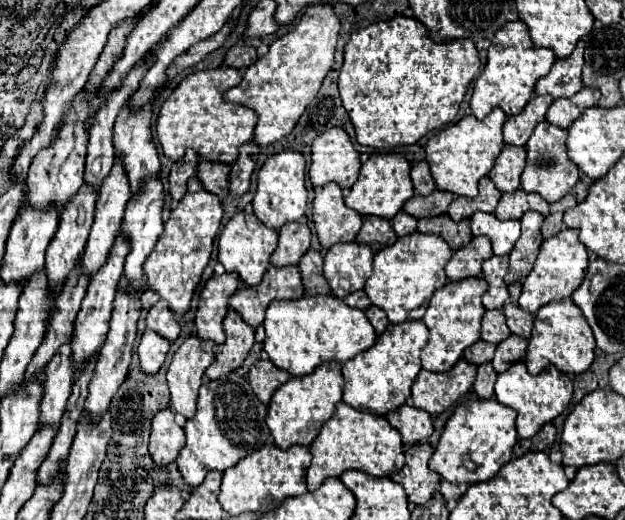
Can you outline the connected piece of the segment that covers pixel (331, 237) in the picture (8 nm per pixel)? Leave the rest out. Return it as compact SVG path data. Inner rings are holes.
M329 182L325 184L313 200L313 222L323 248L329 248L337 242L355 240L363 218L355 210L347 208L343 202L343 190Z

